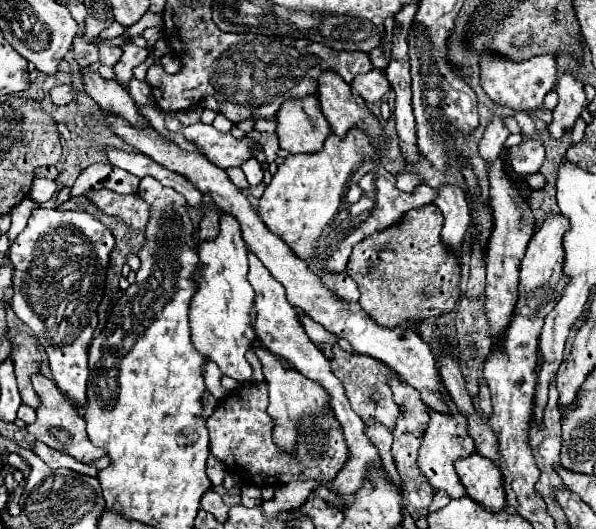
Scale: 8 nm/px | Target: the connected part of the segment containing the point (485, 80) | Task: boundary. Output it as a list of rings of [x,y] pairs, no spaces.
[[[493,53],[481,55],[481,85],[485,93],[499,105],[511,107],[515,111],[529,111],[543,105],[543,97],[551,91],[557,75],[557,59],[553,55],[531,57],[523,63],[513,63],[509,59],[497,57]]]

